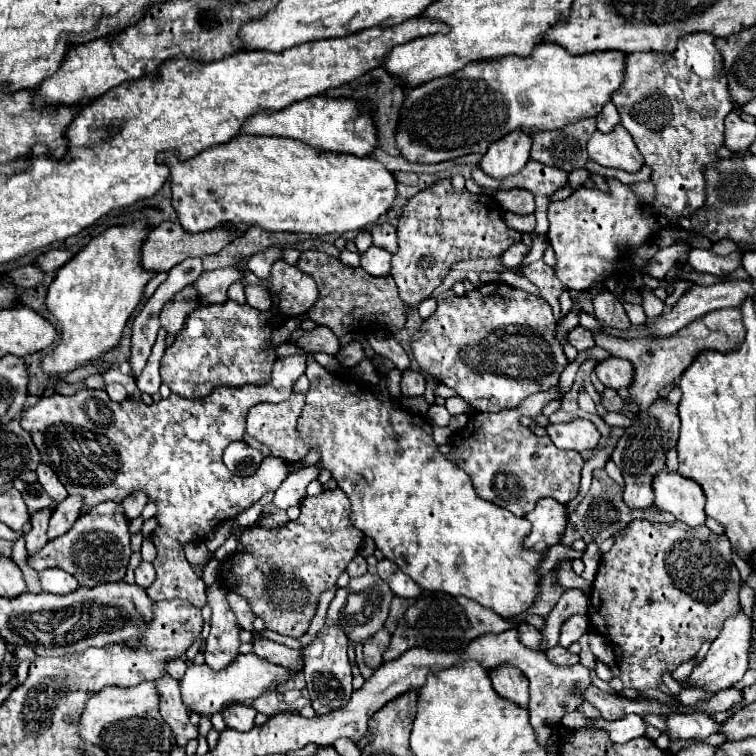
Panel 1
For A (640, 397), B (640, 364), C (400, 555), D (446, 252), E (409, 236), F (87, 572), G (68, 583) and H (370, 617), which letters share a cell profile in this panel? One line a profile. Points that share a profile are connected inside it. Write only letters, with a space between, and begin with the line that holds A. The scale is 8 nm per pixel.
A B
C
D E
F
G
H

